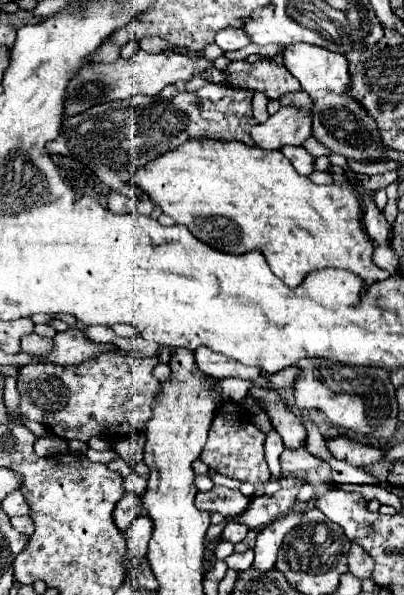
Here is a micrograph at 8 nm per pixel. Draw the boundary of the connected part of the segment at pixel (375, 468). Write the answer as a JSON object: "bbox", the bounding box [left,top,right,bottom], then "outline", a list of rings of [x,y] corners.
{"bbox":[326,436,386,478],"outline":[[[342,436],[326,438],[326,446],[328,446],[328,452],[336,460],[344,460],[348,464],[362,466],[366,472],[374,474],[376,478],[386,476],[386,464],[382,462],[382,456],[384,456],[382,450],[376,450],[376,448],[352,442],[352,440],[342,438]]]}

